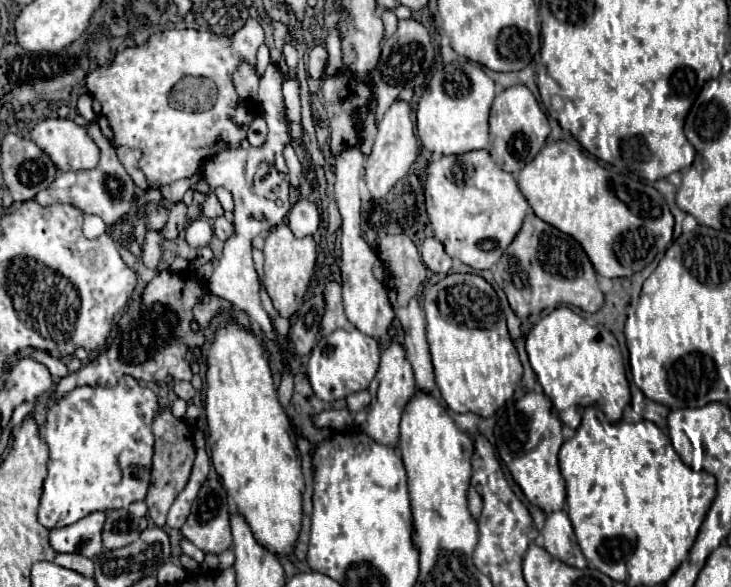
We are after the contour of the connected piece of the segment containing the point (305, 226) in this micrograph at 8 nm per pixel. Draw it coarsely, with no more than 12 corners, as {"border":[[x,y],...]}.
{"border":[[299,200],[287,220],[295,238],[315,234],[321,222],[317,206]]}

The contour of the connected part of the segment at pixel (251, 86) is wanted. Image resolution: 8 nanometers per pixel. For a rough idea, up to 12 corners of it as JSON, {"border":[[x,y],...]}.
{"border":[[241,64],[235,86],[241,100],[257,100],[259,78]]}

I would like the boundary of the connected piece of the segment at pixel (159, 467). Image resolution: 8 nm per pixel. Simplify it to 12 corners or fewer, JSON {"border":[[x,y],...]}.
{"border":[[169,410],[153,422],[147,508],[163,528],[185,488],[195,446]]}

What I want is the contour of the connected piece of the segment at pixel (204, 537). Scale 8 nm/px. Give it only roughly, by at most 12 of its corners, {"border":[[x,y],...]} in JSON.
{"border":[[219,480],[203,484],[181,534],[205,554],[231,548]]}

